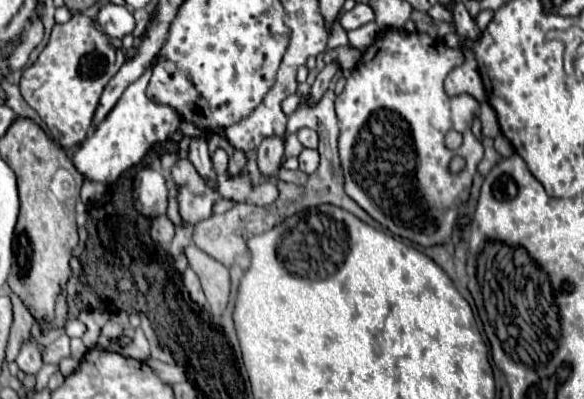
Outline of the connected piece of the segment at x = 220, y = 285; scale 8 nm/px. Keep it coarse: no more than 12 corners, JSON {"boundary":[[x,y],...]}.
{"boundary":[[194,243],[184,247],[212,313],[230,295],[228,269]]}

